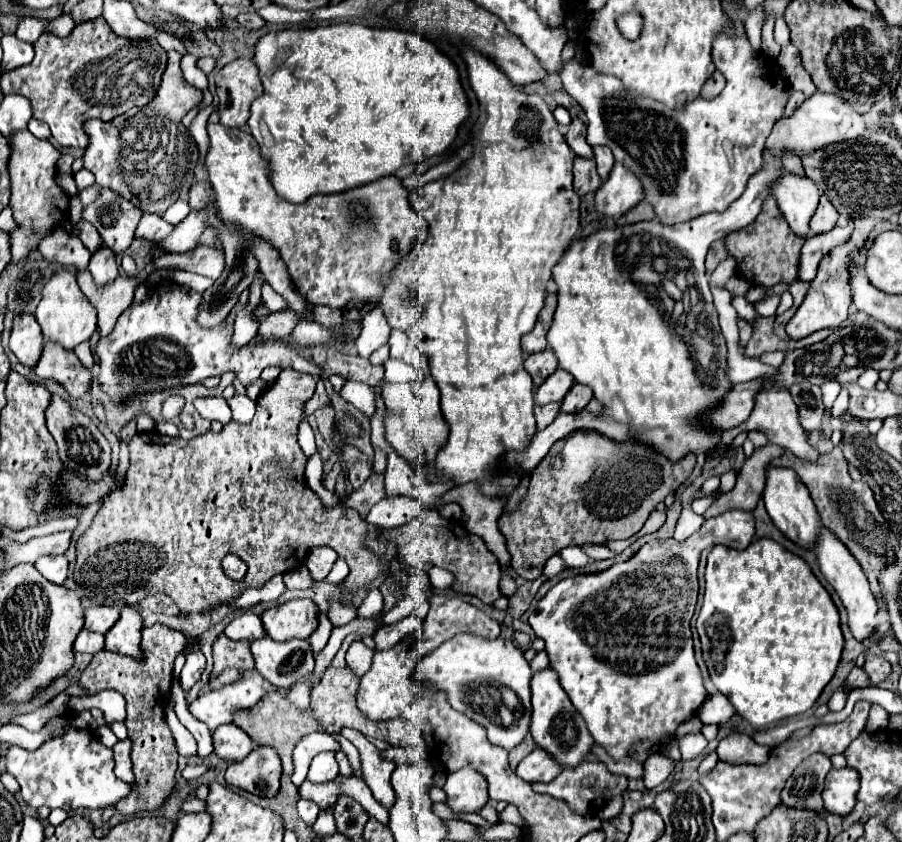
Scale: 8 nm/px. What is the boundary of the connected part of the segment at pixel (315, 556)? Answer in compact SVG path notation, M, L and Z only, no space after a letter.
M313 548L309 552L309 558L305 560L305 566L307 566L311 578L321 582L331 572L331 566L333 566L335 560L337 560L337 554L333 550L329 550L329 548Z

